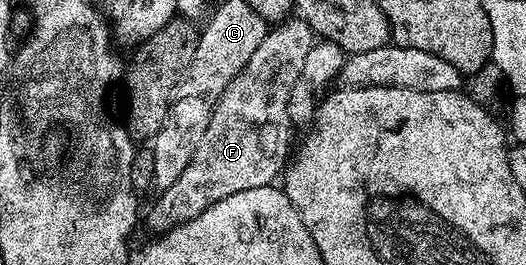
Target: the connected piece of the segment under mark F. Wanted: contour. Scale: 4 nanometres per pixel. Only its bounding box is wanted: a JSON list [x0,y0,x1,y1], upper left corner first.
[151,17,316,233]

